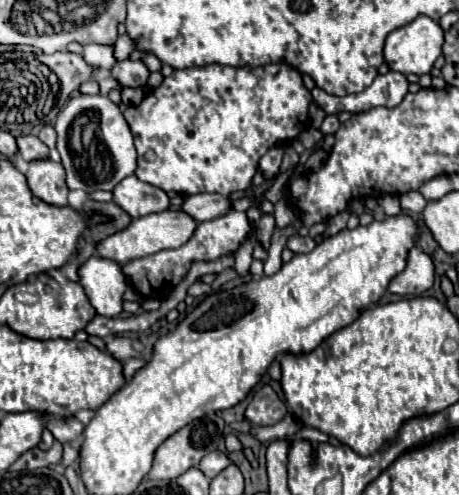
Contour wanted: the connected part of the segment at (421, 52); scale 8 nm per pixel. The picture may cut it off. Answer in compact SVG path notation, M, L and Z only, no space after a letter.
M417 16L385 40L385 62L401 74L427 74L441 56L443 30L429 16Z

